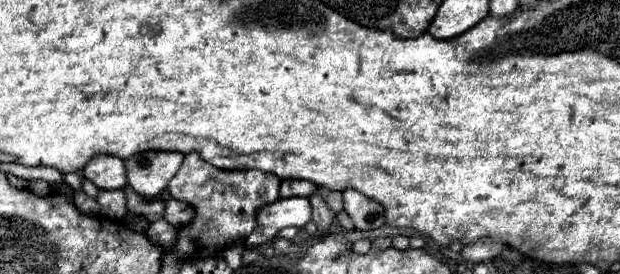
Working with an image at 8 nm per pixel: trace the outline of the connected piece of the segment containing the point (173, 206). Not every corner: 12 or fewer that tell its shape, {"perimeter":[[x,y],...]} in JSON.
{"perimeter":[[169,199],[165,217],[173,227],[181,229],[193,219],[189,205]]}

